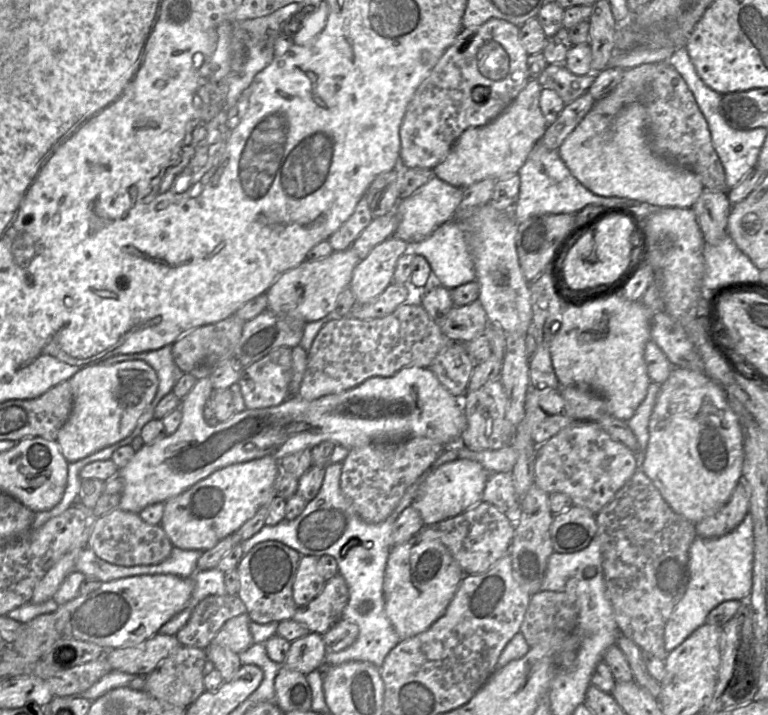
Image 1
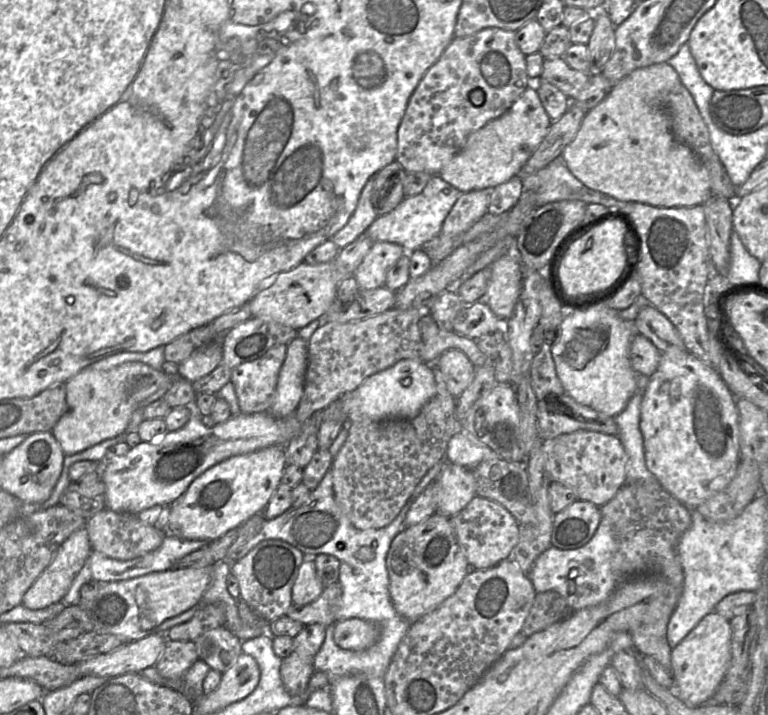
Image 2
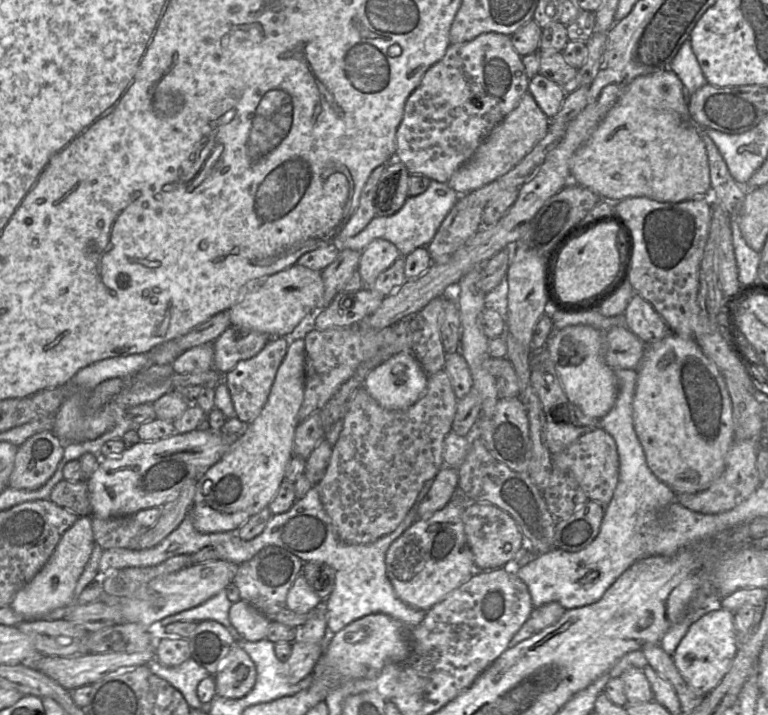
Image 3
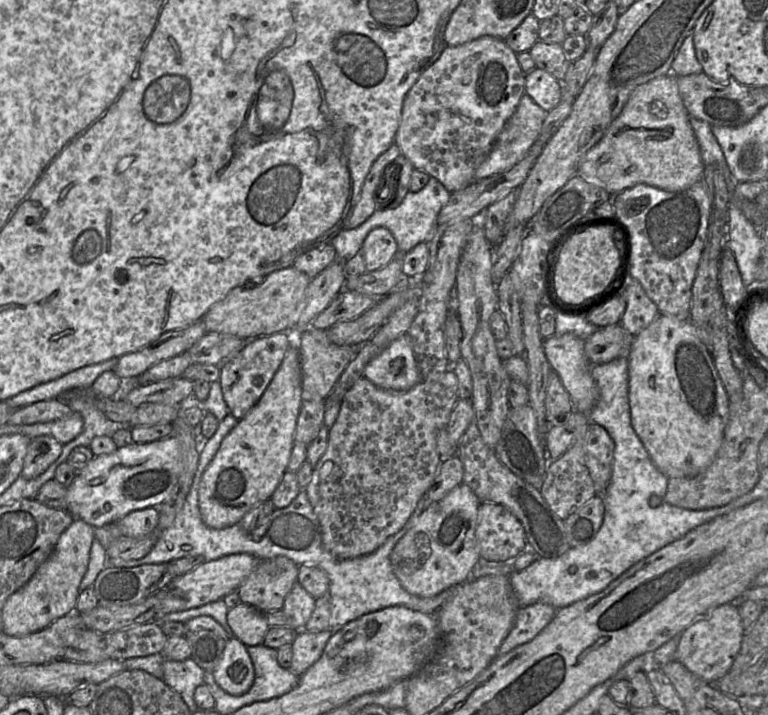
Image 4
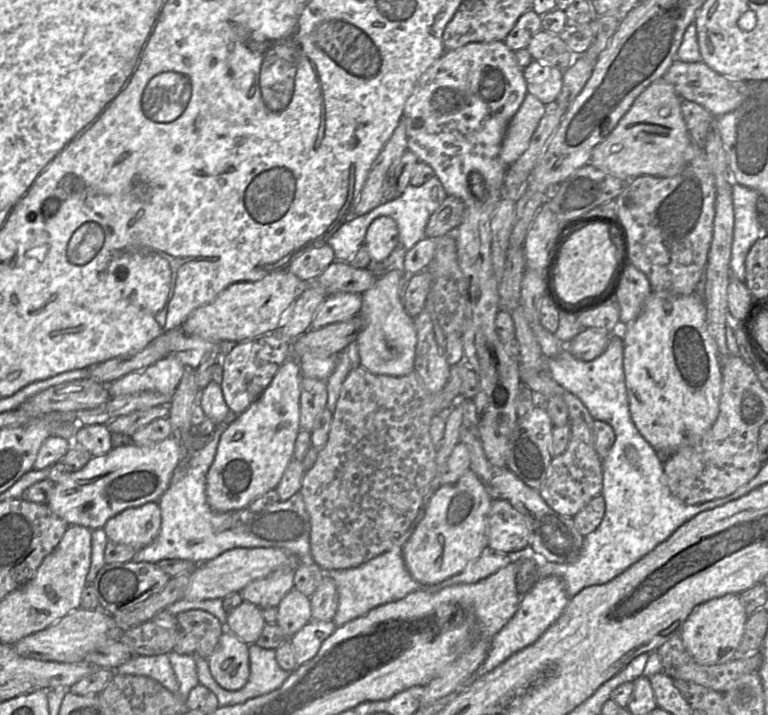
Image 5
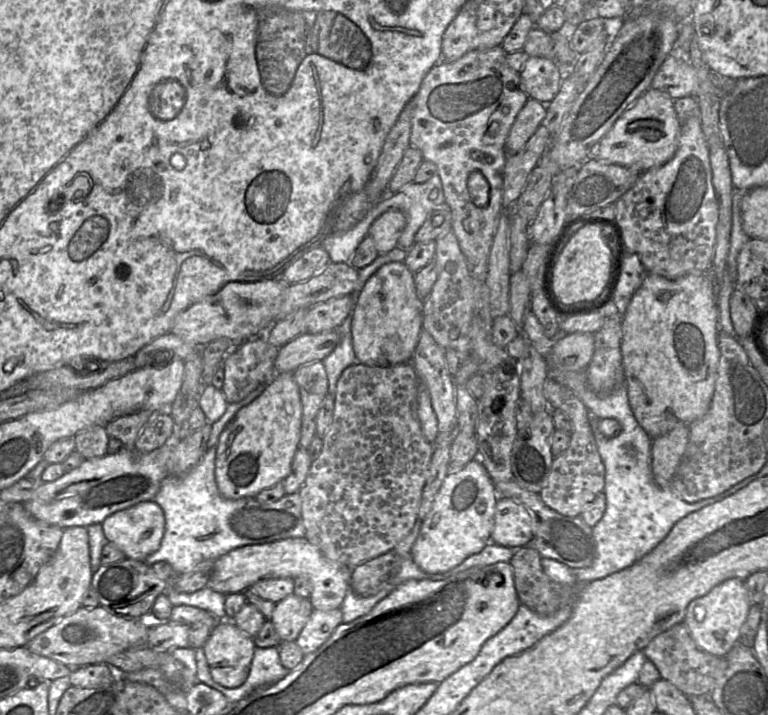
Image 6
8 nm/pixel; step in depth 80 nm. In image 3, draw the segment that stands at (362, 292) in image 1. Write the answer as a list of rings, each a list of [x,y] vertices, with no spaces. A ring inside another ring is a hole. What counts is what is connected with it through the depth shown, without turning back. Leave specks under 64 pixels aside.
[[[377,238],[362,251],[358,271],[363,287],[372,289],[377,277],[401,256],[398,248],[390,241]]]

